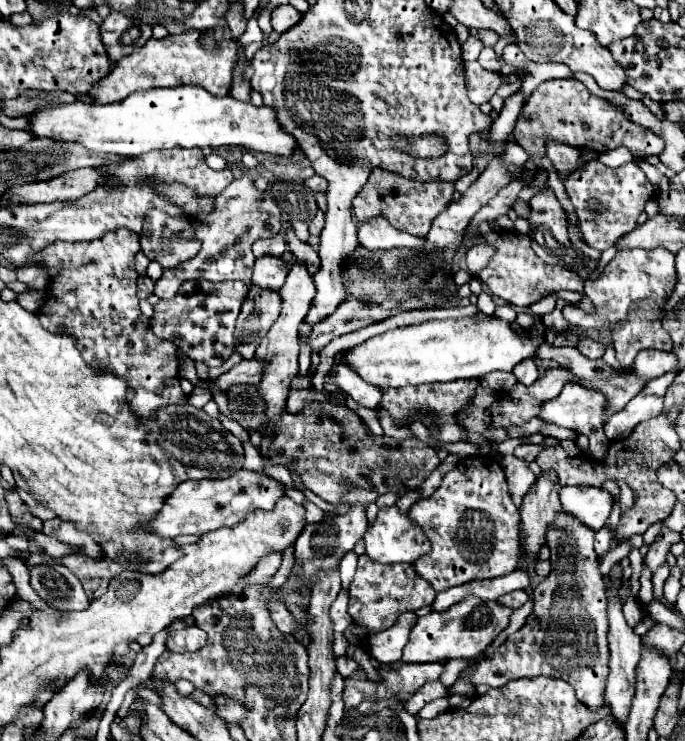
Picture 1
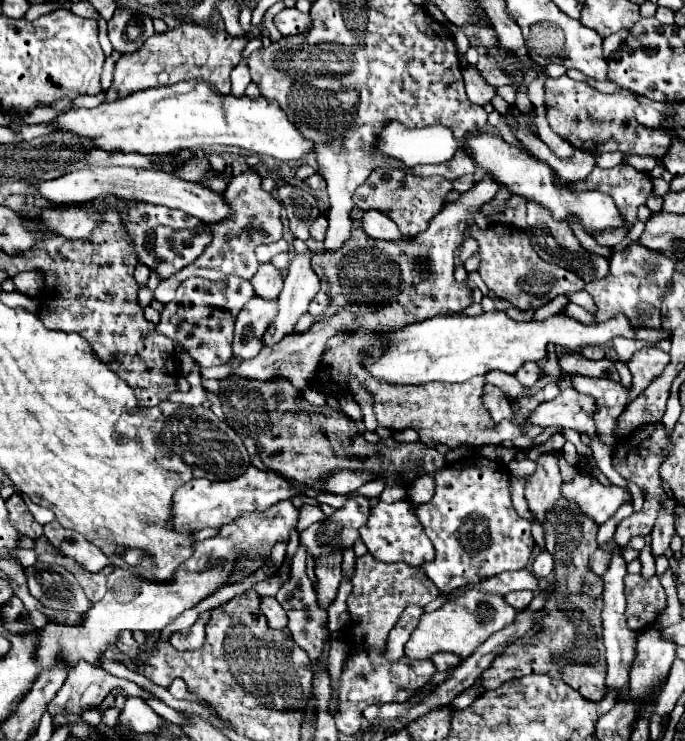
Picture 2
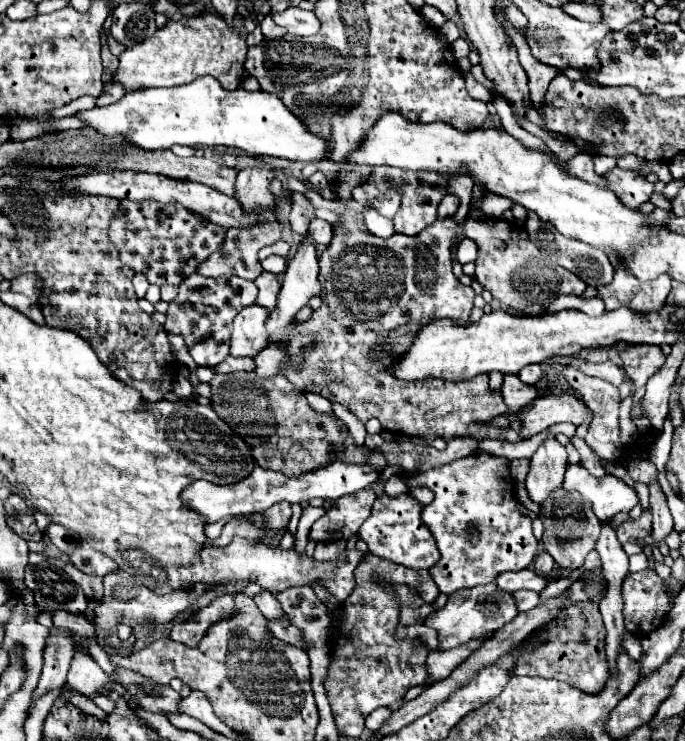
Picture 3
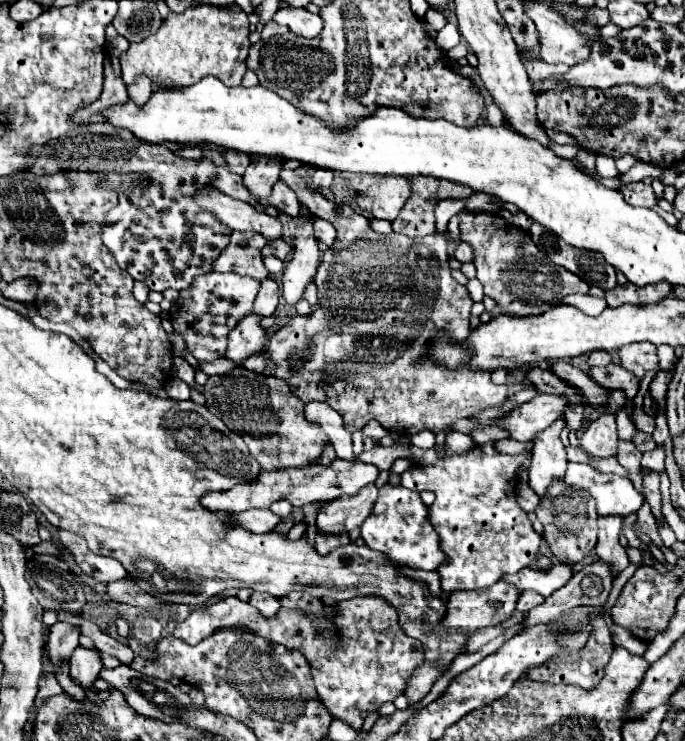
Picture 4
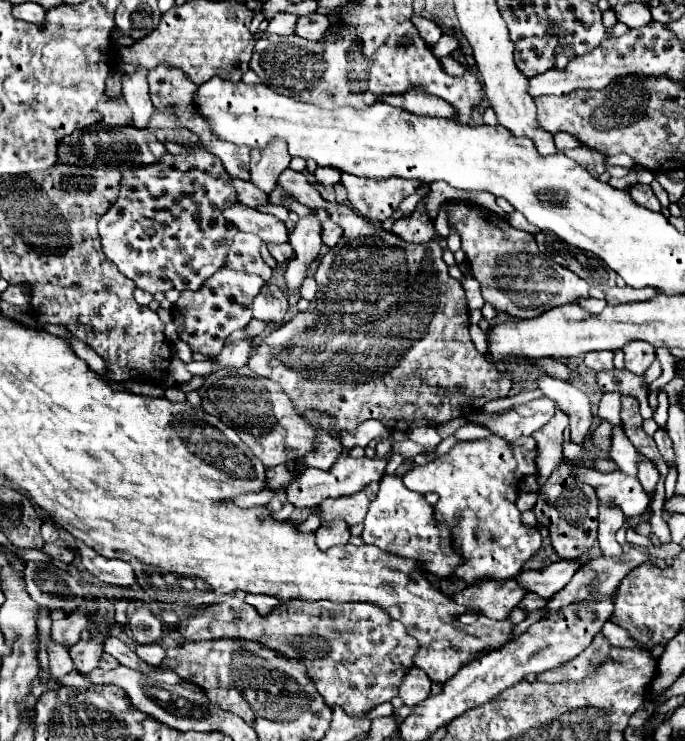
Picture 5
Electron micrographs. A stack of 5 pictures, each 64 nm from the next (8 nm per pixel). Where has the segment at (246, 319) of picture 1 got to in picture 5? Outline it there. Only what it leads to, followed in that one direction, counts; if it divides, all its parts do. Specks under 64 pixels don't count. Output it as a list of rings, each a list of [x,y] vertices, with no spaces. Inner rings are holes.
[[[242,328],[228,336],[224,350],[212,360],[226,368],[242,368],[242,366],[246,366],[246,362],[250,358],[250,350],[254,350],[252,336],[248,334],[248,328]]]

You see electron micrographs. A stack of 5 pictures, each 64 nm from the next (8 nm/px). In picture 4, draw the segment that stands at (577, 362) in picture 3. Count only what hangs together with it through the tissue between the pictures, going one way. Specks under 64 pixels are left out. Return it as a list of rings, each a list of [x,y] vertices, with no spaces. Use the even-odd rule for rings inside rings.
[[[610,364],[604,368],[592,368],[590,376],[600,382],[602,386],[608,386],[610,390],[624,390],[628,398],[634,398],[638,394],[638,378],[634,374],[628,374],[628,370],[624,370],[618,364]]]

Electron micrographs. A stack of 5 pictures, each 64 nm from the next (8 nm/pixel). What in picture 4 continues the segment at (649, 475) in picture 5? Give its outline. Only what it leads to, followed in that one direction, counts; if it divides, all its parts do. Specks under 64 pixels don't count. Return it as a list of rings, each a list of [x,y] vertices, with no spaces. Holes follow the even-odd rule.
[[[652,472],[648,478],[644,478],[644,492],[646,492],[646,498],[652,506],[652,514],[656,518],[656,524],[658,526],[666,524],[666,518],[662,514],[662,494],[660,494],[660,474],[658,472]]]

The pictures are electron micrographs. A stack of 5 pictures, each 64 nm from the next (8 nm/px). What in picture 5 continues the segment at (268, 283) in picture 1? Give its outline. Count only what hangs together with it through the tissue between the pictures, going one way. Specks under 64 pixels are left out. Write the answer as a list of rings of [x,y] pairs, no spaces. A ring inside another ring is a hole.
[[[266,284],[254,298],[254,318],[266,322],[280,322],[288,310],[286,296],[280,296],[278,286]]]

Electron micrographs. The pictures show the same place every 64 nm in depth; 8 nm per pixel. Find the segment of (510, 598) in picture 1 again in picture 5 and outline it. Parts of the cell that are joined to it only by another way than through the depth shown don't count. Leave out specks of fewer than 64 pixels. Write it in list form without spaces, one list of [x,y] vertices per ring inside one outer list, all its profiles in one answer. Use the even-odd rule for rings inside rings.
[[[528,592],[528,594],[526,594],[522,600],[520,600],[518,608],[522,608],[524,612],[534,612],[534,610],[540,610],[540,608],[544,608],[544,606],[546,606],[546,602],[548,602],[548,600],[540,598],[538,594],[532,594],[532,592]]]

